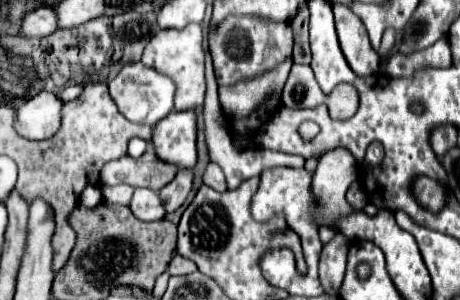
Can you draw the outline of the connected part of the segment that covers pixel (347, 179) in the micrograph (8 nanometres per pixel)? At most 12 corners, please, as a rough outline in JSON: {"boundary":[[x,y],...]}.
{"boundary":[[337,147],[321,157],[313,177],[319,225],[335,229],[357,211],[345,193],[357,161]]}

